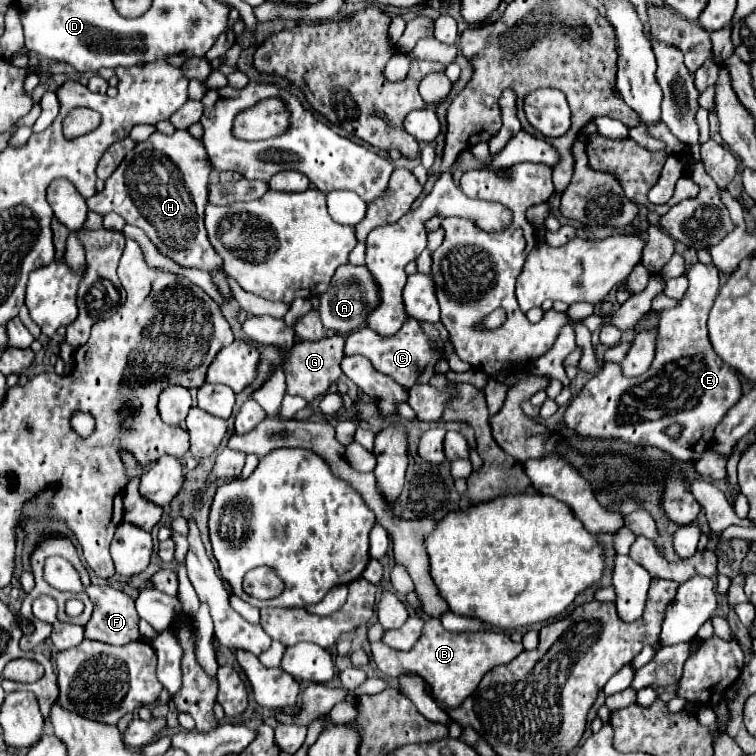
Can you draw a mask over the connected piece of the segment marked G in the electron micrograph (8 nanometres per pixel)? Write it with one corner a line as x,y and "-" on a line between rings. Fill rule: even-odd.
333,335
319,341
297,341
291,349
279,349
285,361
287,393
299,395
309,403
325,395
329,387
335,385
337,379
343,375
339,369
339,363
343,359
343,343
345,343
345,335

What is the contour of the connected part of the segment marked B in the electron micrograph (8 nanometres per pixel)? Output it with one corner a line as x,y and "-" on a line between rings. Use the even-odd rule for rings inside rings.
427,619
423,637
411,651
397,651
385,643
373,643
373,659
377,667
385,675
401,675
403,671
419,673
433,689
435,701
441,707
457,707
461,705
479,685
483,675
491,671
495,665
505,665
513,661
523,651
521,643
513,643
509,635
501,635
495,631
481,631
481,633
453,633
443,629
439,619

